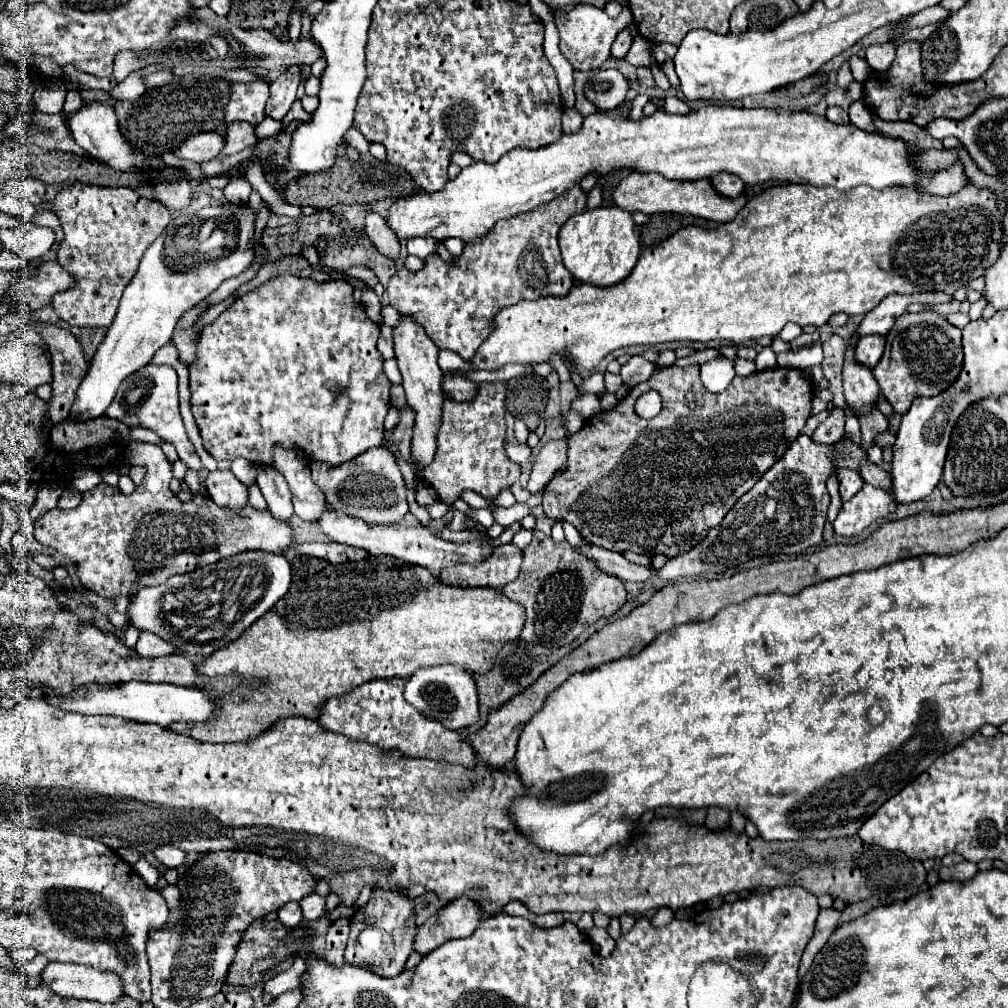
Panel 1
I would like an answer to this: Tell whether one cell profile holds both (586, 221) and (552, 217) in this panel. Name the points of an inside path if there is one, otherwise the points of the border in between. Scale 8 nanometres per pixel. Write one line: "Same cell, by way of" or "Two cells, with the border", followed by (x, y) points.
Two cells, with the border (577, 282), (573, 274), (563, 264), (558, 245), (558, 233), (571, 216), (584, 212), (586, 209)

